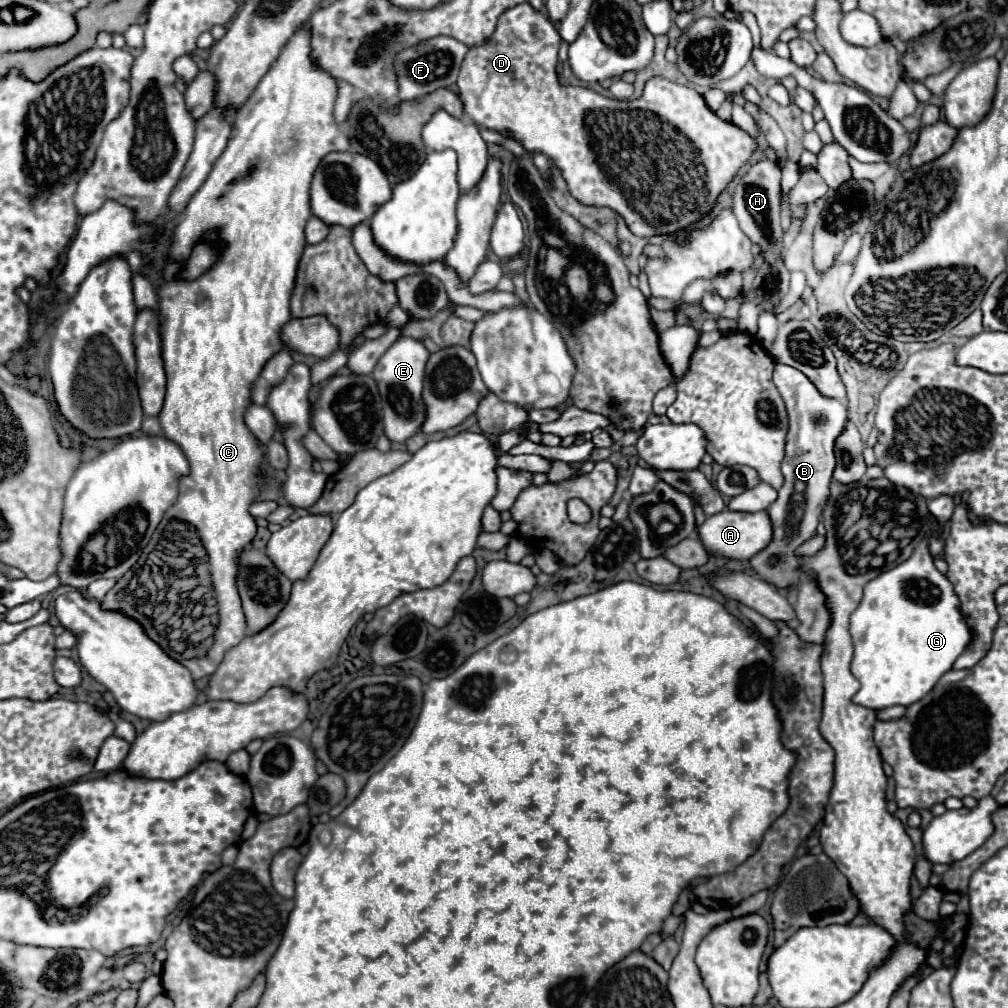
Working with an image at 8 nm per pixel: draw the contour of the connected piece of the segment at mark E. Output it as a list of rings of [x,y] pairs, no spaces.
[[[402,336],[392,348],[388,348],[388,352],[378,360],[372,372],[382,396],[384,432],[390,438],[390,442],[406,442],[408,438],[416,436],[422,430],[422,424],[426,420],[426,404],[422,400],[422,388],[428,358],[430,352],[424,348],[420,340]]]

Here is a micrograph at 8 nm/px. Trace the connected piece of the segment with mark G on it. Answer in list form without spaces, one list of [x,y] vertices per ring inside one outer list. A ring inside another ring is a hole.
[[[928,538],[906,562],[880,572],[866,584],[864,598],[850,616],[850,634],[854,644],[850,670],[860,682],[854,704],[872,710],[894,704],[910,706],[924,698],[944,672],[952,670],[970,640],[970,630],[952,584],[934,568]]]

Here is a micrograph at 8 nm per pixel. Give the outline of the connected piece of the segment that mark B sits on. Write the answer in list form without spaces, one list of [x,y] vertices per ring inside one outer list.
[[[778,364],[774,368],[774,384],[782,394],[788,410],[788,436],[782,460],[784,486],[778,490],[778,500],[768,508],[768,516],[772,520],[774,536],[772,542],[750,558],[750,564],[758,576],[762,576],[768,584],[778,590],[790,590],[798,586],[804,556],[796,554],[798,546],[816,536],[816,528],[820,516],[830,498],[830,482],[836,468],[834,446],[836,438],[844,432],[846,422],[850,418],[848,408],[836,400],[824,396],[800,370]]]

